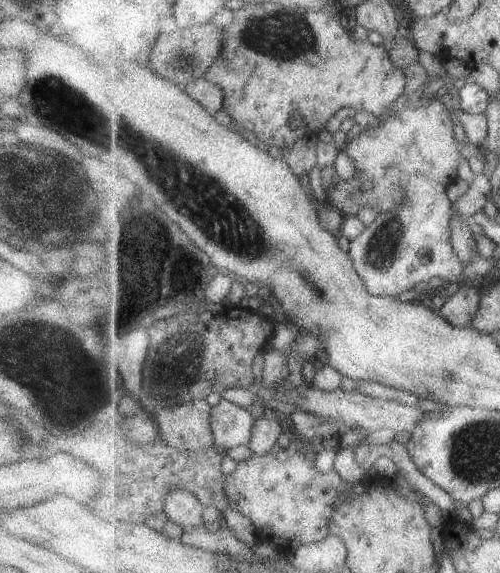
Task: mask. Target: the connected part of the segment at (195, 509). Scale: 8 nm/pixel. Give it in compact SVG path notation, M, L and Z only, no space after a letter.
M177 488L166 497L166 513L168 517L182 525L184 529L204 526L203 513L205 505L188 490Z

